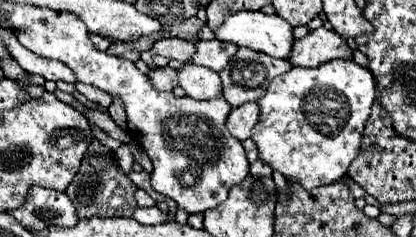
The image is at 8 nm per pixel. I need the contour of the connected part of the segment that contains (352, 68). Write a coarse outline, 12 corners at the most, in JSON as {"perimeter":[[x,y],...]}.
{"perimeter":[[330,60],[276,76],[250,138],[304,190],[360,152],[374,76]]}

